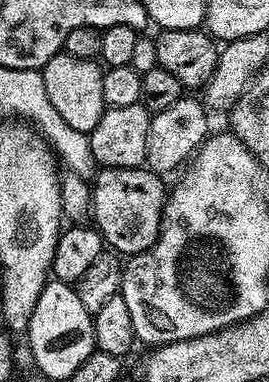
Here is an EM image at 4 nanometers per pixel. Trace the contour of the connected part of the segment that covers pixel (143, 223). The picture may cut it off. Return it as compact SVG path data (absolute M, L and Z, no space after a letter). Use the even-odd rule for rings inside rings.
M145 166L97 169L90 193L92 224L114 252L131 257L152 247L162 225L162 207L168 195L167 185L162 185L162 180L159 173Z

